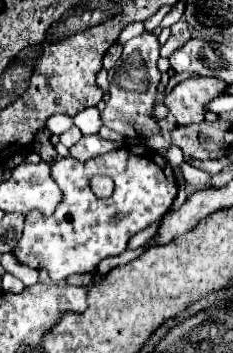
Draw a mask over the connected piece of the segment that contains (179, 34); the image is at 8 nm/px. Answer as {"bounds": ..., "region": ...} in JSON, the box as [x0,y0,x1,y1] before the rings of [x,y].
{"bounds":[162,21,192,57],"region":[[[178,21],[176,25],[172,25],[172,35],[168,37],[168,41],[162,45],[162,57],[170,57],[172,51],[180,49],[184,43],[188,43],[192,37],[190,37],[190,31],[188,31],[188,25],[186,21]]]}

